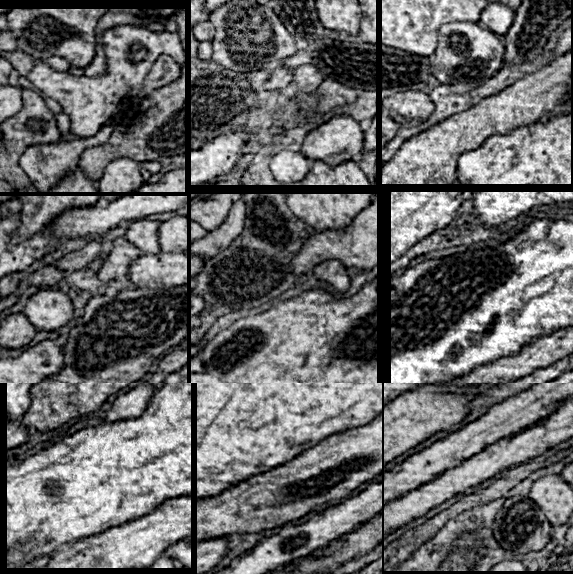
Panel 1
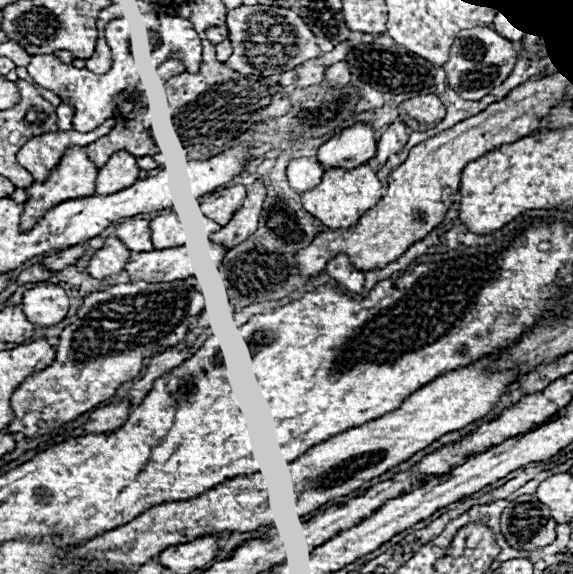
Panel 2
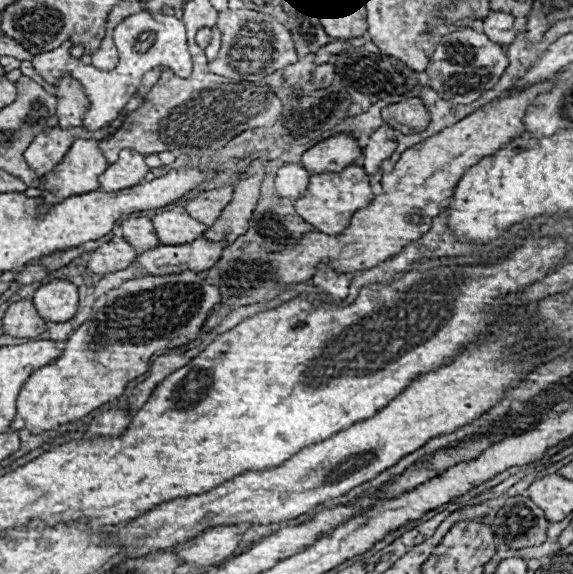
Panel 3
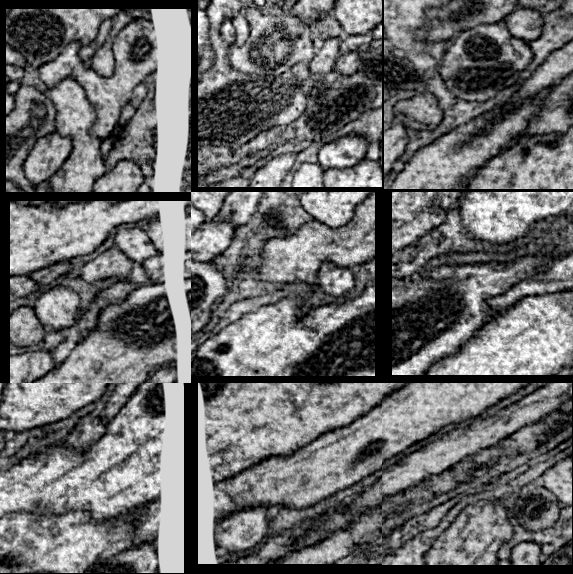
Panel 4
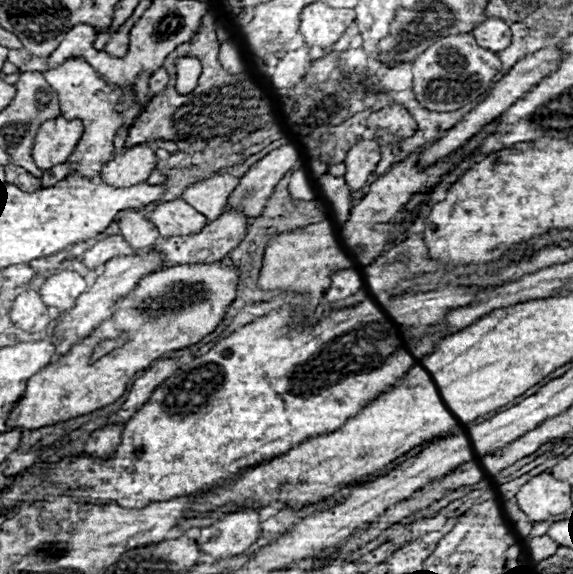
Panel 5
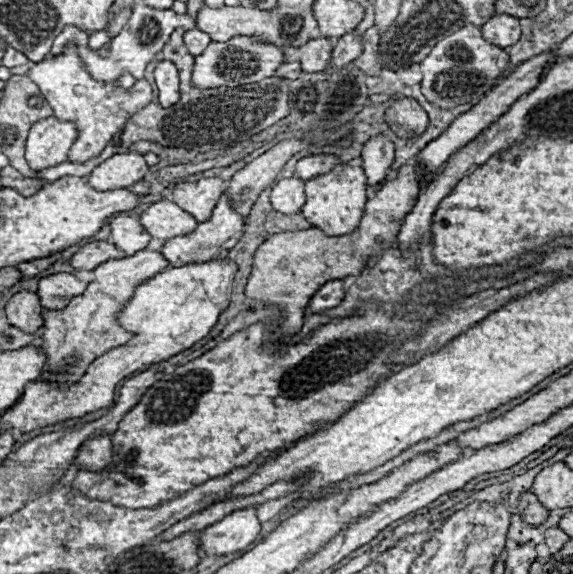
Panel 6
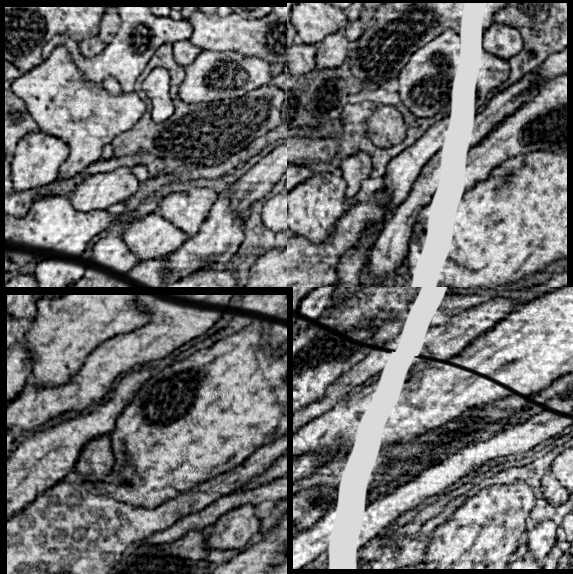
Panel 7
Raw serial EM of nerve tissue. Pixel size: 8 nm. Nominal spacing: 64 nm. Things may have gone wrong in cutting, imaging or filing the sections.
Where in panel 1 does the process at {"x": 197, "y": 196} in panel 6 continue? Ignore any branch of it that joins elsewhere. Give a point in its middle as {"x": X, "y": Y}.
{"x": 210, "y": 214}

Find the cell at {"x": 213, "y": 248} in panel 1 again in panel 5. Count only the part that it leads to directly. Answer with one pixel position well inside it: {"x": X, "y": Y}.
{"x": 258, "y": 185}

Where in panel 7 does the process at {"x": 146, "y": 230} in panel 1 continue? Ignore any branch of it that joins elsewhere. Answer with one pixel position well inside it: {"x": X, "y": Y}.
{"x": 111, "y": 256}

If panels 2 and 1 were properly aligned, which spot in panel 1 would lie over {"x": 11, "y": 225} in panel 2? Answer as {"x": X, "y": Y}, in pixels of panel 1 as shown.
{"x": 15, "y": 228}

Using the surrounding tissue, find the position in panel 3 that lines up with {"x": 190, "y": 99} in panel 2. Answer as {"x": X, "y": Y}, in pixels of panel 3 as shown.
{"x": 181, "y": 101}

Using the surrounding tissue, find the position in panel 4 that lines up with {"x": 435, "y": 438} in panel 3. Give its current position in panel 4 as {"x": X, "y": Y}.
{"x": 446, "y": 426}

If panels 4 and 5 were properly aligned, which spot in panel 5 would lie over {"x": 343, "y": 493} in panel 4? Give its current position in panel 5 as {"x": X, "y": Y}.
{"x": 335, "y": 500}

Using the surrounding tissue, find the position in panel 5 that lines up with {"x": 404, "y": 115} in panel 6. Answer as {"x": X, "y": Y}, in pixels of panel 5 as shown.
{"x": 391, "y": 122}

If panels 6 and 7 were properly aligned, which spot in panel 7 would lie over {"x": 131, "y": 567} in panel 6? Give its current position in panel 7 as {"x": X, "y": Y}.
{"x": 133, "y": 568}

